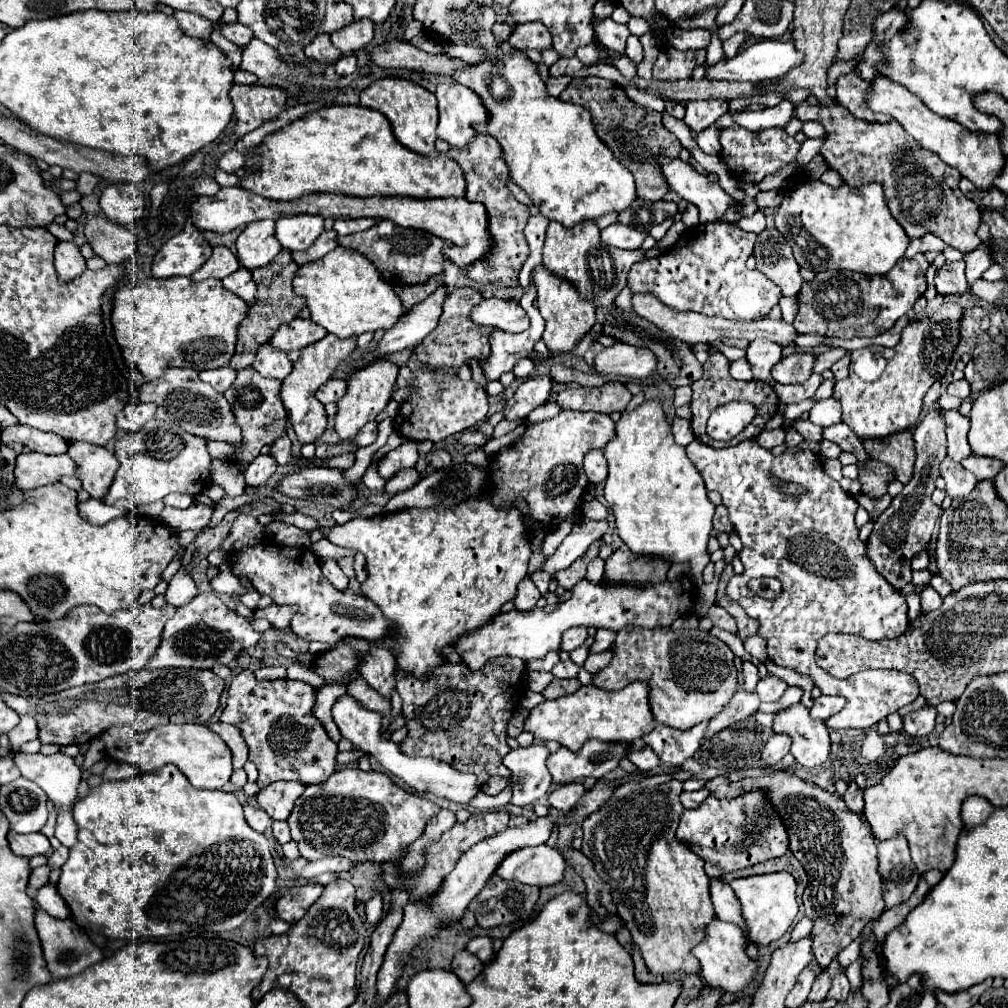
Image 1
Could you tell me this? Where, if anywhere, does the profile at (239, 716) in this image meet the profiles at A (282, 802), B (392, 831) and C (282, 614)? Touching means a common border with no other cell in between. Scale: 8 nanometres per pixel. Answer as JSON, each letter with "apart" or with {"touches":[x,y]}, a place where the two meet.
{"A":{"touches":[283,780]},"B":{"touches":[323,781]},"C":"apart"}

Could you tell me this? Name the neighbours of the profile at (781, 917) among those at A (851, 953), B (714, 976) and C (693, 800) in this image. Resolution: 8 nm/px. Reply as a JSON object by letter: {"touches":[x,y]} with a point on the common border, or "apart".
{"A":"apart","B":{"touches":[745,934]},"C":"apart"}

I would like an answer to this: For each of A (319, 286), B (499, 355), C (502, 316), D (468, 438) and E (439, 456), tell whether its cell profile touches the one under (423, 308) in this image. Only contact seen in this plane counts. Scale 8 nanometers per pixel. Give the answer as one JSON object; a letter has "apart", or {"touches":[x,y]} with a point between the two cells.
{"A":{"touches":[396,322]},"B":"apart","C":"apart","D":"apart","E":"apart"}

